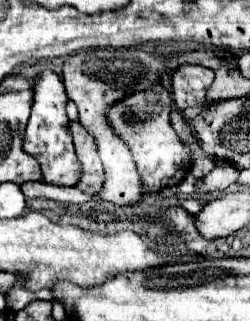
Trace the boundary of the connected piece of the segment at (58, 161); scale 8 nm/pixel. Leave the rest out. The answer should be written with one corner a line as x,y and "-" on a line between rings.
42,72
36,80
34,88
34,106
32,114
24,132
24,152
34,156
42,166
42,182
56,184
56,186
76,186
82,174
82,164
74,152
72,134
70,134
70,120
66,114
68,96
64,92
62,80
54,72

